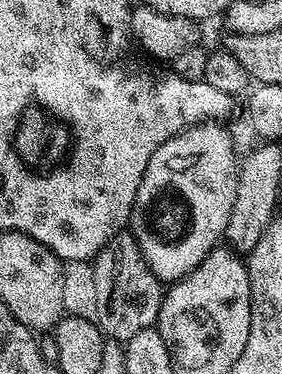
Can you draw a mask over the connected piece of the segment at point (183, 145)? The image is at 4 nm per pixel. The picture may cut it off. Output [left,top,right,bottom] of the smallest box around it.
[128,120,240,284]

